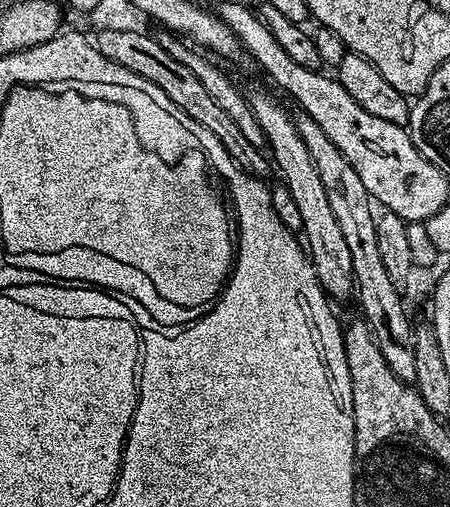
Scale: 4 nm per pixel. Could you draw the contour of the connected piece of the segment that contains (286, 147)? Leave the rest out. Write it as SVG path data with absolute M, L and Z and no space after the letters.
M257 88L248 93L247 99L251 106L251 114L255 114L255 122L263 126L263 134L267 145L268 155L271 157L272 167L278 172L280 183L291 190L291 198L295 206L299 206L299 214L303 217L303 244L307 249L309 260L313 263L315 274L319 278L321 288L330 301L345 300L354 295L355 281L351 266L351 249L335 219L335 213L327 199L327 189L319 178L319 170L315 170L315 162L311 162L311 154L303 138L299 138L297 121L277 102L269 92Z

